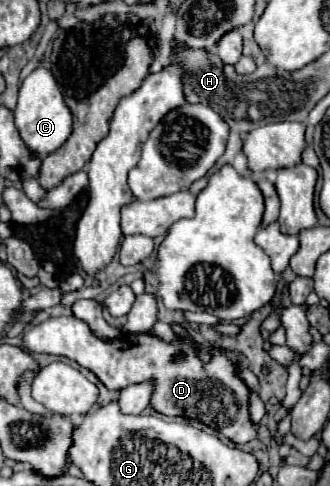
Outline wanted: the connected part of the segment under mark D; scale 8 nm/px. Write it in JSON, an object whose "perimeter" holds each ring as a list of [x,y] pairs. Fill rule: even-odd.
{"perimeter":[[[74,316],[46,318],[44,322],[24,332],[22,344],[32,354],[56,354],[56,356],[68,356],[70,360],[76,360],[80,366],[94,372],[100,378],[100,382],[110,390],[122,390],[130,384],[138,384],[138,382],[154,378],[156,390],[152,394],[150,404],[160,414],[198,420],[218,430],[234,444],[246,444],[258,436],[248,414],[250,390],[234,374],[232,362],[220,350],[212,350],[210,352],[212,362],[202,364],[200,358],[194,354],[192,340],[188,344],[164,342],[152,334],[132,334],[132,340],[128,336],[116,338],[116,340],[100,340],[90,332],[86,322]],[[120,344],[134,344],[134,346],[120,350]],[[178,350],[186,352],[186,360],[172,362],[172,356]]]}

